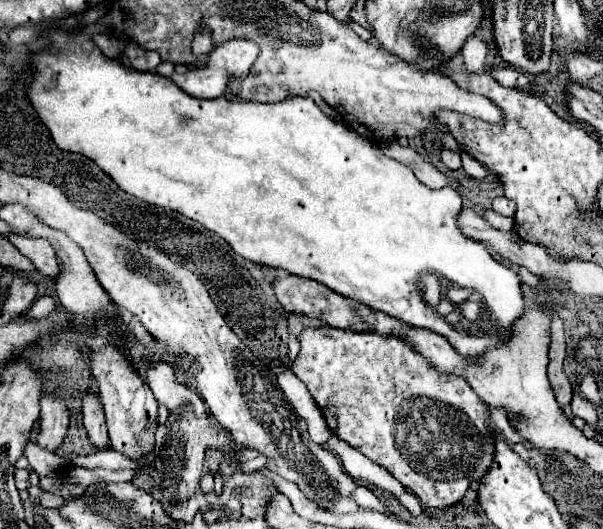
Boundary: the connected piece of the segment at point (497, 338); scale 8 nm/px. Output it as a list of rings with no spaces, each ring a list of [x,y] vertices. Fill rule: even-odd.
[[[93,23],[93,25],[85,25],[81,27],[81,31],[71,33],[65,29],[49,29],[43,35],[47,35],[51,39],[51,43],[41,49],[31,53],[31,63],[29,63],[29,71],[33,73],[31,83],[27,87],[27,97],[29,103],[33,105],[33,109],[37,111],[39,119],[45,123],[45,127],[51,131],[51,137],[55,141],[55,145],[61,151],[69,151],[69,153],[79,153],[85,155],[87,159],[95,161],[95,165],[99,165],[101,171],[105,171],[125,193],[143,199],[151,205],[163,207],[163,209],[171,209],[177,211],[197,223],[201,223],[203,227],[207,227],[209,231],[217,233],[219,237],[223,237],[237,255],[257,263],[257,265],[265,265],[265,267],[273,267],[273,269],[285,269],[291,275],[299,275],[299,277],[309,277],[315,279],[327,287],[331,287],[333,291],[351,297],[359,303],[365,303],[367,307],[375,309],[375,311],[383,311],[395,319],[401,319],[413,327],[421,327],[421,329],[429,329],[435,331],[443,337],[449,339],[449,343],[465,357],[477,357],[481,353],[485,353],[487,349],[495,347],[497,343],[503,343],[507,333],[511,331],[511,325],[517,317],[523,315],[523,295],[521,295],[521,287],[519,287],[519,277],[503,267],[501,263],[497,263],[485,249],[485,245],[467,239],[459,227],[457,227],[457,215],[463,207],[461,203],[461,195],[453,189],[453,187],[443,187],[443,189],[427,189],[421,181],[417,181],[417,177],[413,175],[413,171],[409,167],[405,167],[403,163],[397,163],[395,159],[385,157],[377,145],[373,145],[371,141],[363,139],[359,133],[355,133],[353,129],[331,121],[315,103],[311,97],[287,97],[285,101],[279,103],[253,103],[253,101],[227,101],[225,97],[219,99],[197,99],[191,97],[187,93],[183,93],[183,89],[175,87],[173,81],[169,77],[161,77],[157,73],[151,71],[135,71],[123,65],[123,61],[119,59],[109,59],[105,57],[99,47],[93,43],[93,35],[97,33],[109,33],[107,25],[103,23]],[[423,273],[435,273],[441,277],[447,277],[449,283],[457,285],[457,287],[465,287],[465,289],[475,289],[481,293],[485,307],[489,309],[489,321],[481,321],[475,323],[475,333],[473,335],[461,335],[457,333],[445,319],[437,319],[439,315],[435,313],[433,317],[433,307],[429,307],[421,295],[419,289],[419,277]]]

